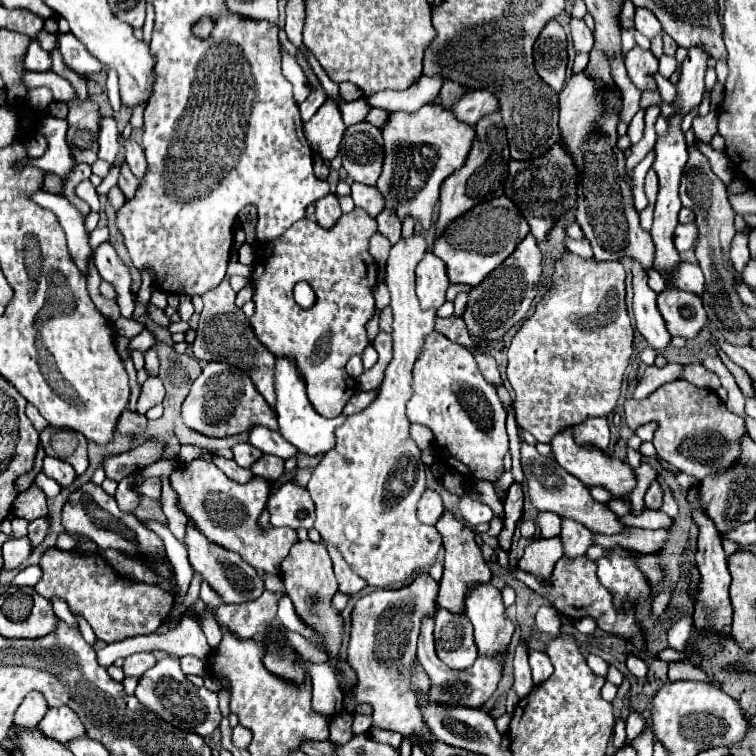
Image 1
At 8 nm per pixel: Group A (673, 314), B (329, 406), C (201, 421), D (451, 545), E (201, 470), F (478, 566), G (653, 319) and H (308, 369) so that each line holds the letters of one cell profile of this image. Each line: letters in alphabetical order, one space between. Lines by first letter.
A
B H
C
D F
E
G

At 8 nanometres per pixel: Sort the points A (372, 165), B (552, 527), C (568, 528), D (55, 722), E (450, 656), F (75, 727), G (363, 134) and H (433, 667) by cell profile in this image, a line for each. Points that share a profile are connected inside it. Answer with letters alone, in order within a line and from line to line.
A G
B
C
D F
E
H

